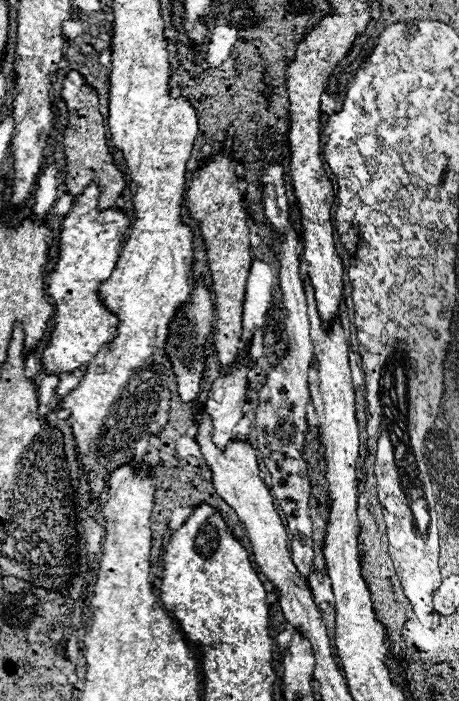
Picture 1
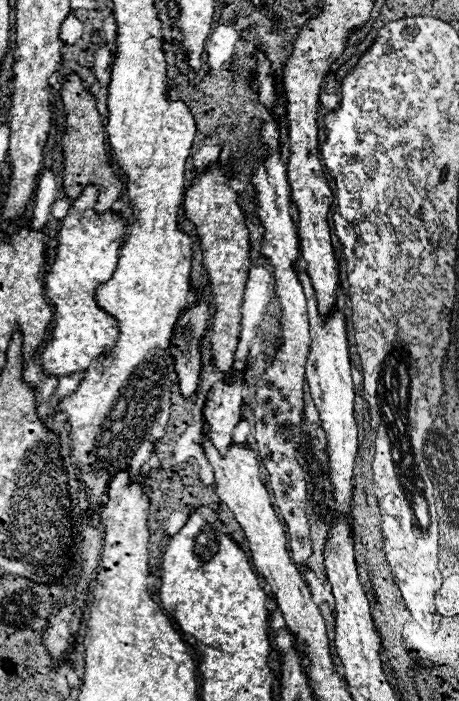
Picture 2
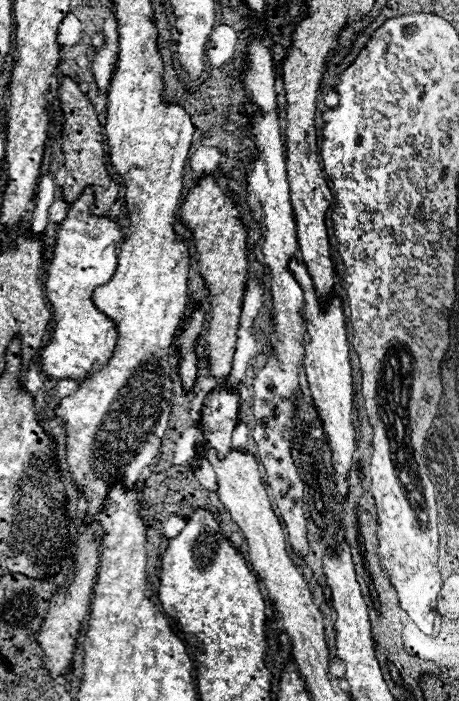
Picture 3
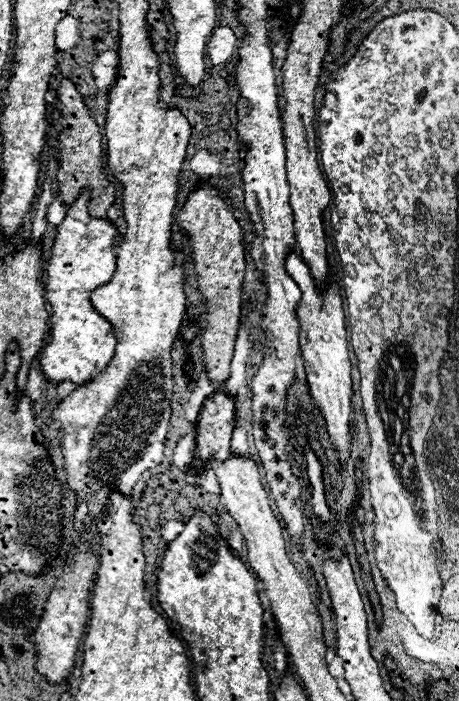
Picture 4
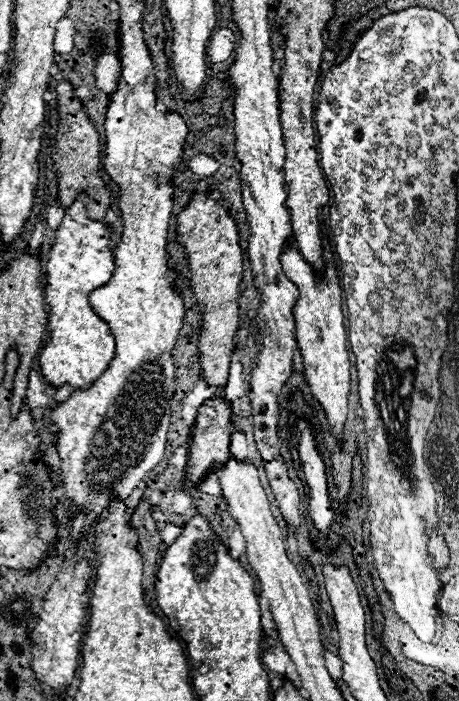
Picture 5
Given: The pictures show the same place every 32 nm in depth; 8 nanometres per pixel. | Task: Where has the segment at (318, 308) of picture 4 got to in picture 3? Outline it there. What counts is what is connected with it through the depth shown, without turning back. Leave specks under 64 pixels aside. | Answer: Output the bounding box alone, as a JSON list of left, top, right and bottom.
[290,258,356,500]

